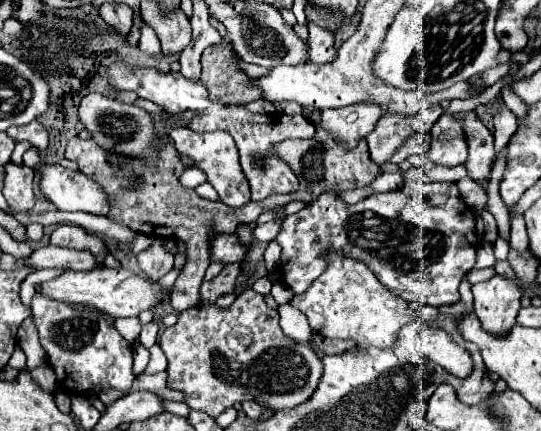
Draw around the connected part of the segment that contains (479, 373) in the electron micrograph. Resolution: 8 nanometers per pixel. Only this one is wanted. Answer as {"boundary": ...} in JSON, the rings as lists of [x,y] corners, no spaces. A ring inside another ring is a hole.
{"boundary":[[[446,315],[444,319],[436,319],[436,321],[440,321],[440,325],[446,327],[446,331],[452,333],[452,337],[456,337],[458,345],[466,345],[466,349],[470,351],[470,355],[474,359],[474,373],[470,377],[466,377],[466,379],[458,379],[458,377],[450,375],[448,371],[444,371],[438,365],[438,381],[446,381],[446,383],[454,385],[458,401],[468,403],[468,405],[478,405],[484,397],[488,397],[494,391],[494,381],[490,381],[488,375],[486,375],[486,365],[482,361],[480,349],[476,345],[472,345],[470,341],[466,341],[460,331],[452,331],[452,327],[456,327],[456,317]]]}

